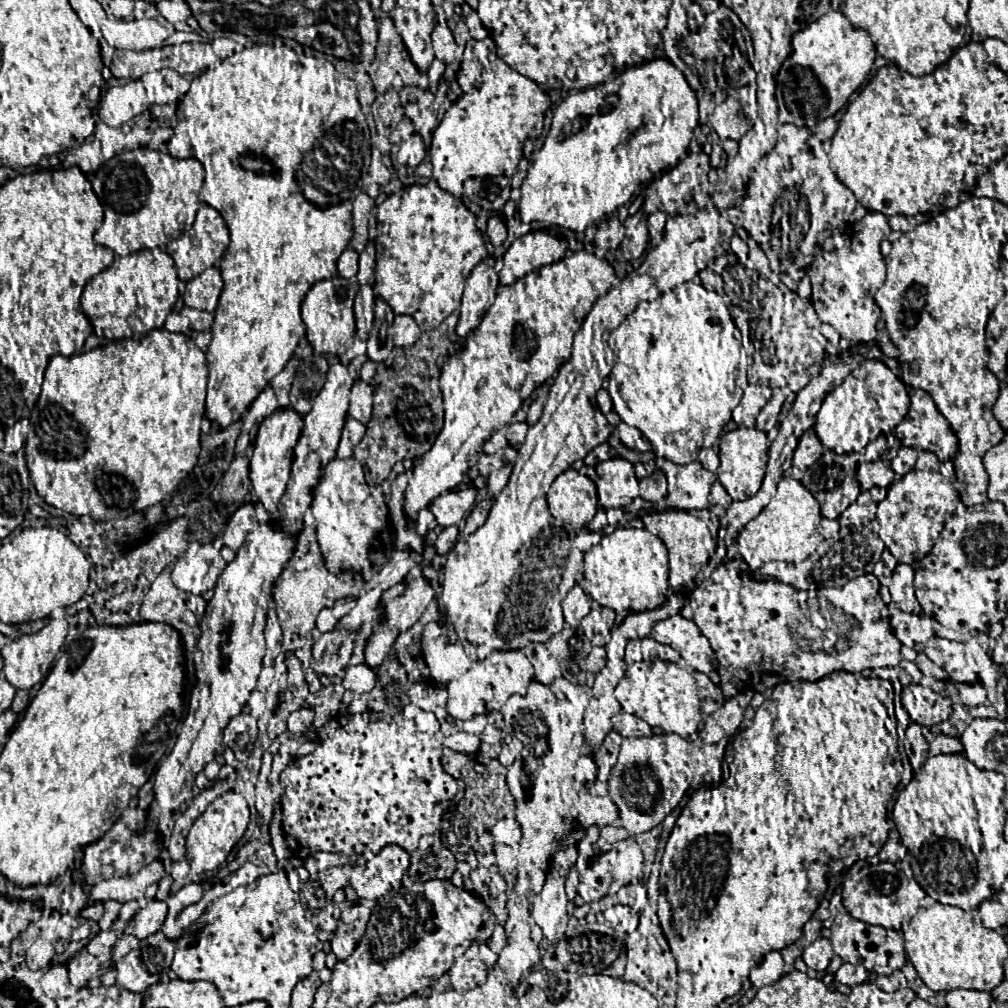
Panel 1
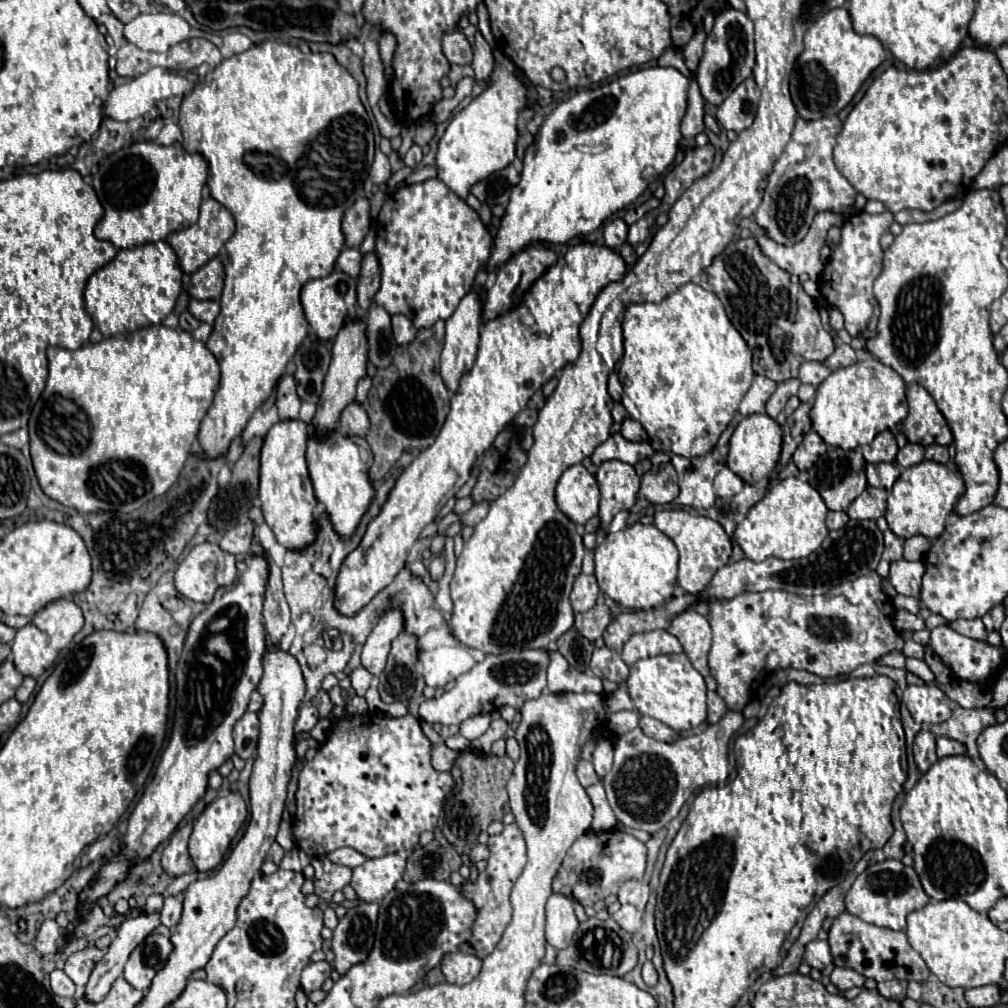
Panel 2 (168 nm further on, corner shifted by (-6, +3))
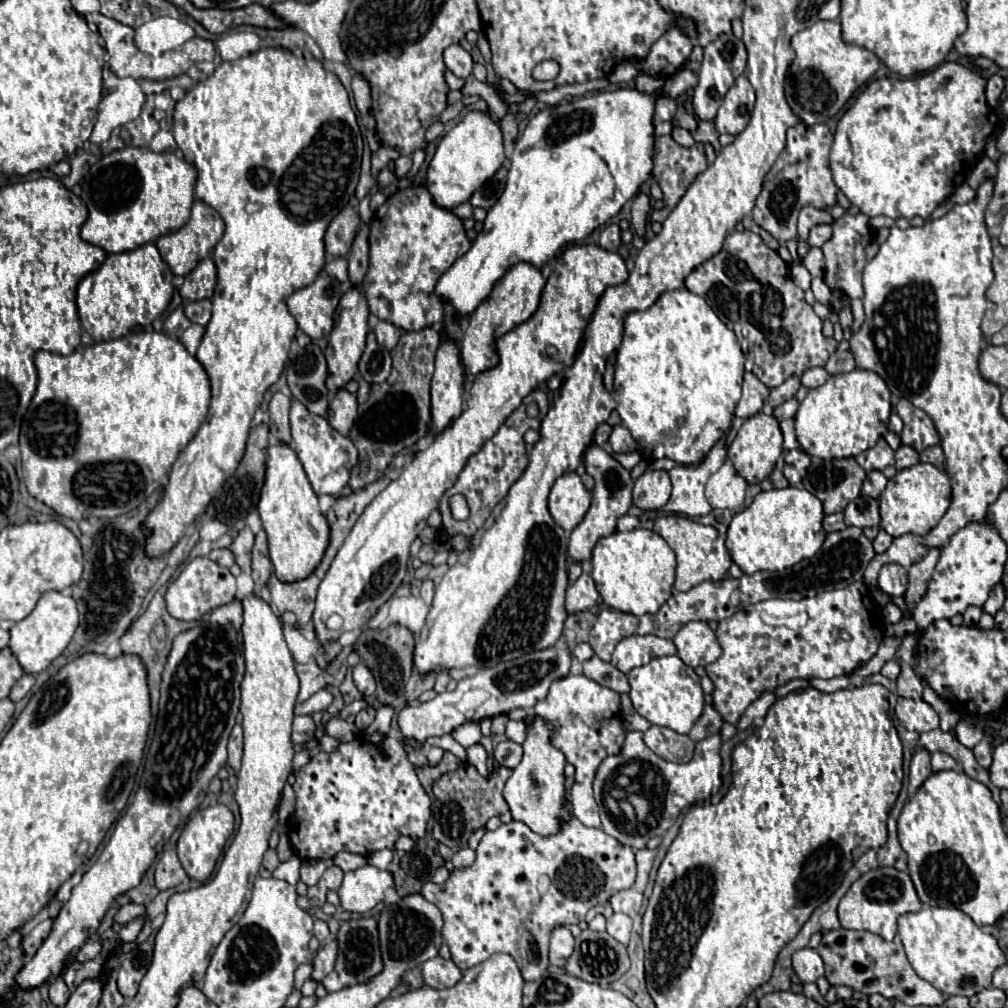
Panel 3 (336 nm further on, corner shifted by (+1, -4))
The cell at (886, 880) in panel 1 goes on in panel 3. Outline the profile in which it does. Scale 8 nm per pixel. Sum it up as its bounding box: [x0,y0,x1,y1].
[837,867,919,941]

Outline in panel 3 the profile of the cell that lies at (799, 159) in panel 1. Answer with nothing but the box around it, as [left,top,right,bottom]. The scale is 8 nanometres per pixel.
[753,123,837,243]

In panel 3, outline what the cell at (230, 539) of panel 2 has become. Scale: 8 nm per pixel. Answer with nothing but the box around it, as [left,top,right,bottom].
[209,549,235,567]

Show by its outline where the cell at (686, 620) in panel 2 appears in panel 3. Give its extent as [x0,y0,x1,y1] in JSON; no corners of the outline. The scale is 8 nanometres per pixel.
[673,621,723,667]

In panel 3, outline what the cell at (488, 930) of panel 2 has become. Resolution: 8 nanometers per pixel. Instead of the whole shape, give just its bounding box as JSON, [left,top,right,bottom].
[421,791,635,981]

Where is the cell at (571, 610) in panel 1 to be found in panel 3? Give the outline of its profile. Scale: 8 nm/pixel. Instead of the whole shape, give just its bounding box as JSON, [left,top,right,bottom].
[565,573,599,611]

